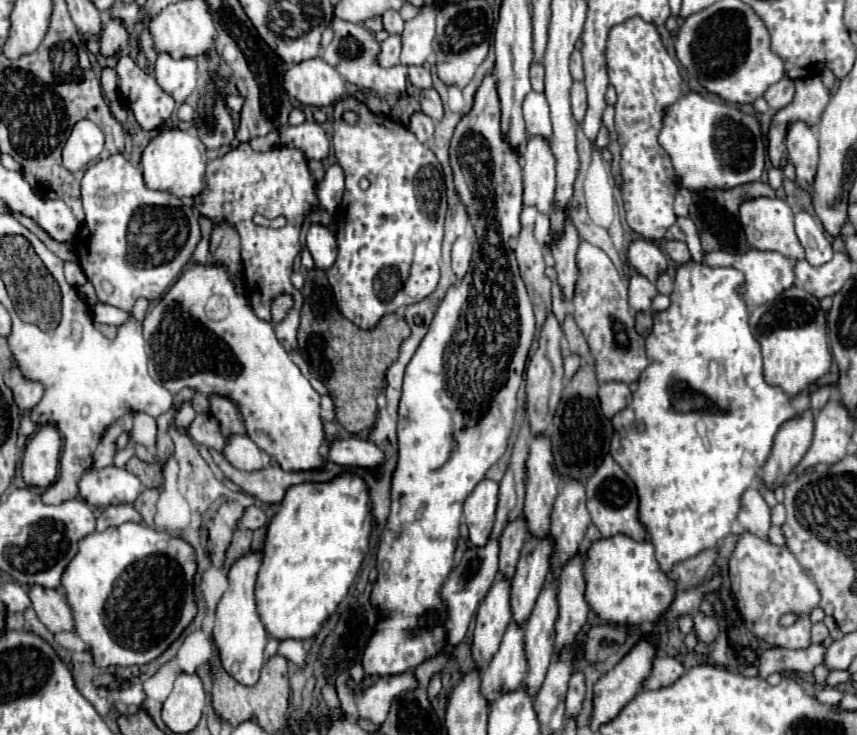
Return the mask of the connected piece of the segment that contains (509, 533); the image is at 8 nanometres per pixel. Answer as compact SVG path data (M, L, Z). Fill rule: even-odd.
M516 519L516 523L508 523L508 527L504 529L502 537L498 539L500 543L500 575L506 579L512 579L514 571L516 571L516 563L520 557L520 549L524 545L528 537L528 531L524 531L524 519Z

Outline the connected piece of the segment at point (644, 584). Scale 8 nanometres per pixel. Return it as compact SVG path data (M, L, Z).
M614 535L608 539L594 541L584 559L584 581L586 593L584 599L590 609L608 623L624 625L624 623L656 623L662 613L668 609L676 595L676 583L668 573L660 571L654 547L650 541L636 543L626 535Z

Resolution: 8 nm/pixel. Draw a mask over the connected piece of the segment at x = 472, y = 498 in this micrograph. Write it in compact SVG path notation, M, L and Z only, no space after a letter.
M482 479L464 501L464 517L470 529L470 541L478 547L486 545L494 525L494 513L498 503L498 483Z

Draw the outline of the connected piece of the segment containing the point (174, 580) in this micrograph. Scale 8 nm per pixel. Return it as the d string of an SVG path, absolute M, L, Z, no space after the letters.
M122 523L122 525L116 525L116 527L108 527L102 533L90 533L84 539L80 539L76 557L64 569L62 587L66 591L66 601L68 601L68 605L72 609L72 615L74 615L74 633L90 647L90 653L94 657L96 667L106 669L106 667L112 667L112 665L114 667L116 665L118 667L144 665L144 663L156 659L158 655L162 655L166 651L166 647L180 637L180 633L190 625L190 621L196 615L196 603L194 603L194 571L196 571L196 563L192 561L192 553L194 553L194 549L186 541L182 541L178 537L172 537L166 531L154 531L154 529L146 527L144 523Z

